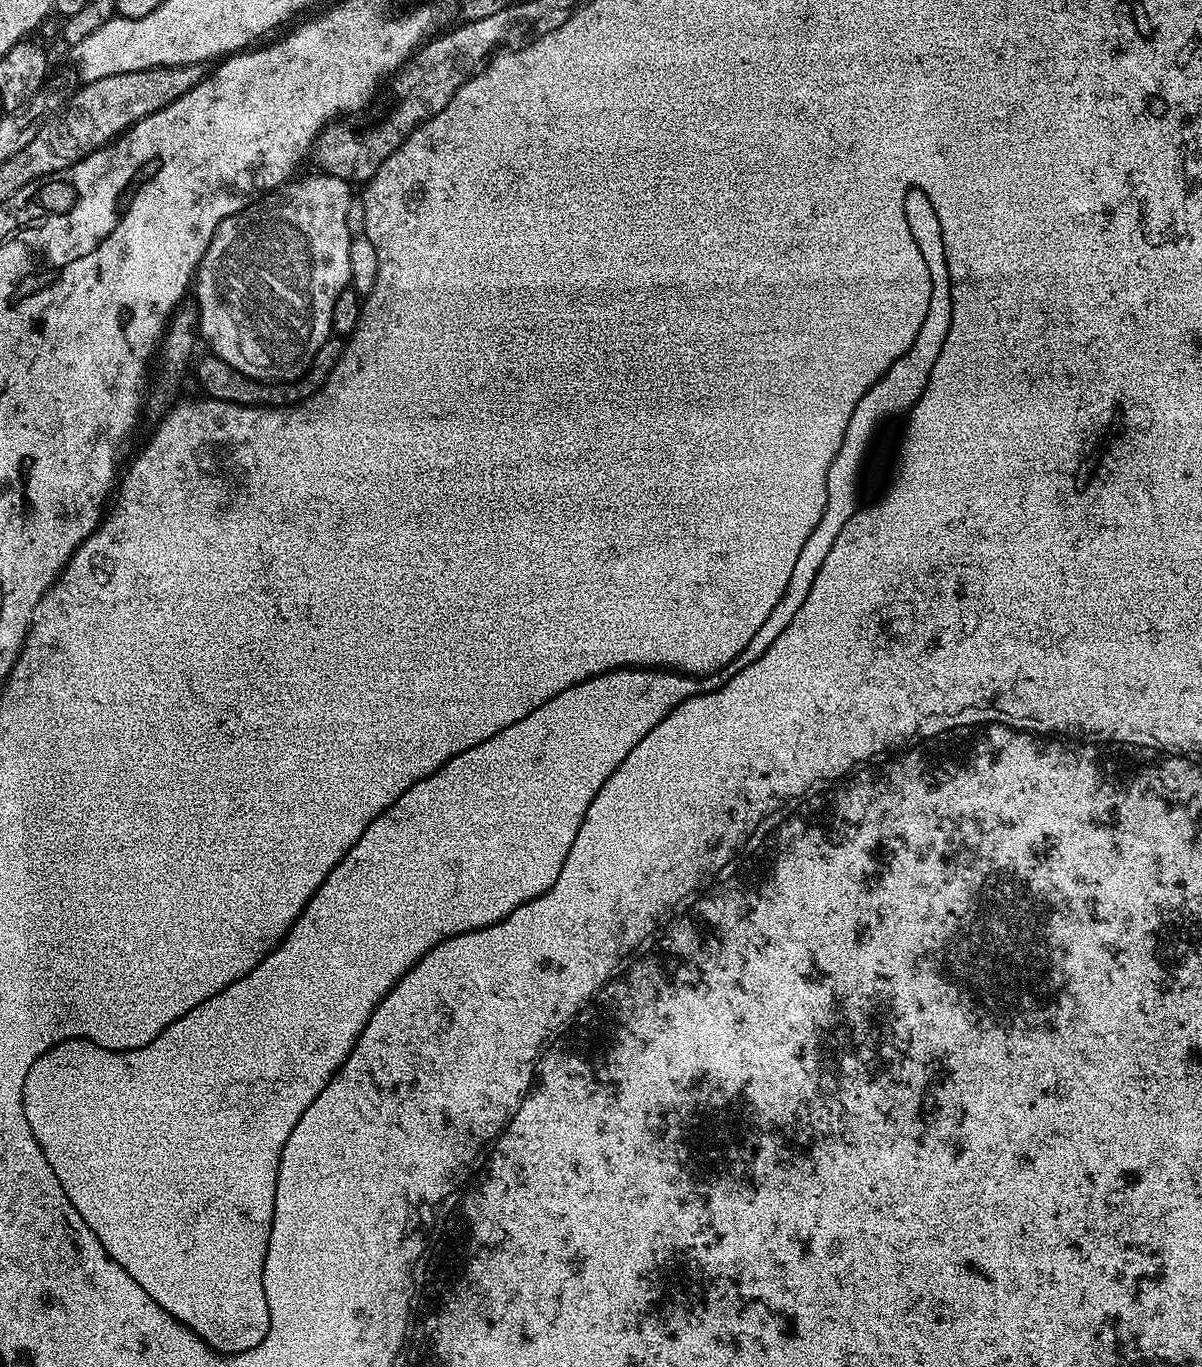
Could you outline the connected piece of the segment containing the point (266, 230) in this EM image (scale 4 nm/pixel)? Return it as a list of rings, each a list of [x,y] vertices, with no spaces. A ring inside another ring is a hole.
[[[319,174],[320,176],[306,176],[294,178],[281,188],[275,188],[273,192],[265,192],[259,200],[253,200],[246,205],[241,212],[226,218],[214,230],[214,238],[210,238],[210,246],[202,258],[200,267],[196,270],[194,284],[194,296],[196,292],[195,311],[198,313],[198,332],[204,335],[204,340],[209,344],[211,355],[216,356],[222,362],[226,362],[234,370],[246,374],[252,380],[261,382],[284,382],[280,380],[296,380],[316,360],[320,347],[328,340],[332,332],[332,315],[336,312],[336,299],[351,285],[350,270],[350,246],[353,236],[346,226],[346,214],[354,211],[352,204],[353,185],[349,181]]]

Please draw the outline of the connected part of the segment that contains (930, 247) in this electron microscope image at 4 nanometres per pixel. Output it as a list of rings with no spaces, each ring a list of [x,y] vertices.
[[[914,186],[906,194],[906,218],[910,226],[910,234],[914,234],[914,242],[918,242],[918,250],[922,250],[922,258],[926,258],[928,271],[928,305],[926,318],[915,329],[910,343],[905,347],[902,355],[904,360],[924,360],[924,372],[931,374],[938,362],[938,354],[942,350],[942,342],[946,342],[946,334],[950,330],[952,321],[952,287],[946,266],[946,254],[942,246],[942,226],[938,226],[938,214],[934,214],[934,206],[930,202],[927,191],[923,187]]]

